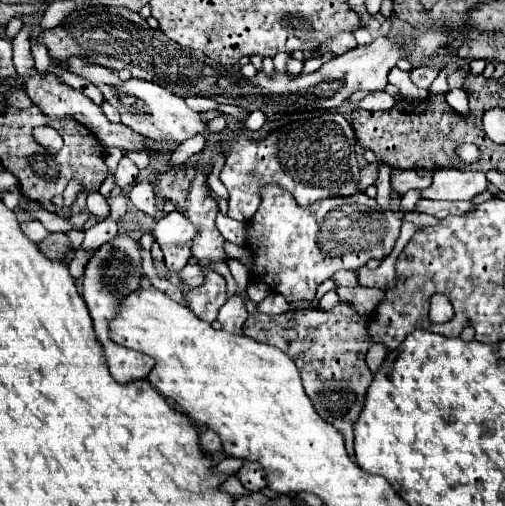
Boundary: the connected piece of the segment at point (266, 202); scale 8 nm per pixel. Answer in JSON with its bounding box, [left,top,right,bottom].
[247,184,409,302]

